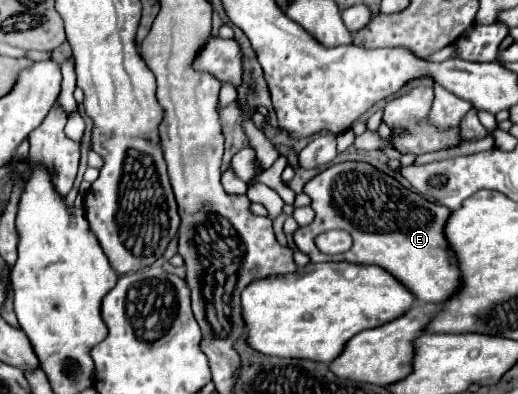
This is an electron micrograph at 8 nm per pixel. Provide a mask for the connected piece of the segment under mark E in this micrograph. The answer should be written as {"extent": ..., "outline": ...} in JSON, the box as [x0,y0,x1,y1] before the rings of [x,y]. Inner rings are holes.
{"extent":[294,162,460,304],"outline":[[[366,162],[332,164],[314,176],[304,186],[304,192],[312,198],[316,218],[312,224],[294,232],[294,244],[300,252],[310,256],[310,262],[352,262],[380,266],[398,282],[408,286],[418,302],[438,304],[448,300],[458,290],[456,286],[460,284],[460,270],[442,236],[442,228],[450,216],[446,206],[430,202],[418,192],[406,190],[394,176]],[[326,230],[346,230],[354,240],[352,248],[336,256],[322,254],[314,240]]]}

